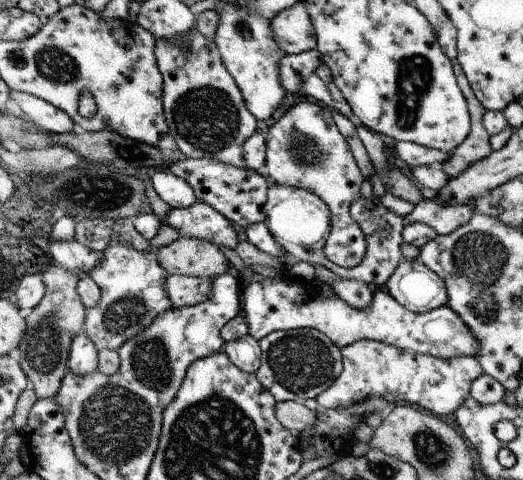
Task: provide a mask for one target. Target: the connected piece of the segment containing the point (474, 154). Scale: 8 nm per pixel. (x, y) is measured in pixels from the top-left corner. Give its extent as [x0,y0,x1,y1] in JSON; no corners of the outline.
[439,60,492,179]

